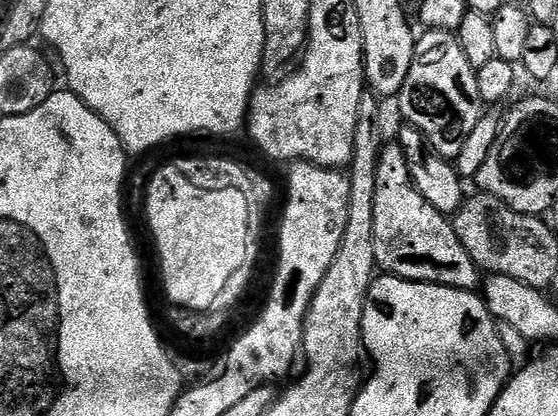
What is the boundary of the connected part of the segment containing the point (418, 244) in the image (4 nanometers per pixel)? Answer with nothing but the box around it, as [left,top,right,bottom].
[373,144,478,292]

